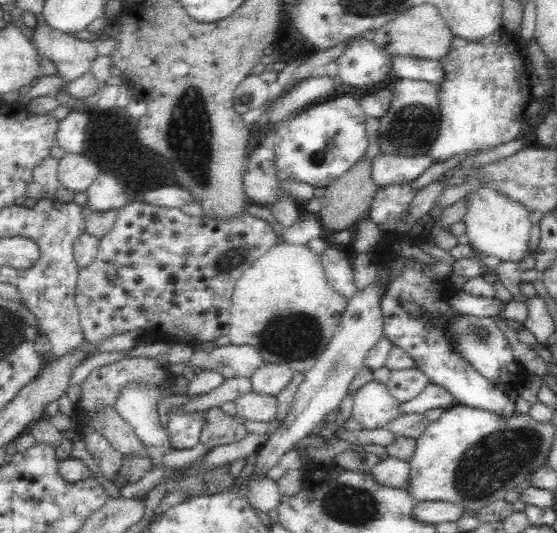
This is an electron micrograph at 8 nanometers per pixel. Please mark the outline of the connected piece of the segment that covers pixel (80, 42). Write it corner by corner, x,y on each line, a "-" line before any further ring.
47,24
39,25
32,29
32,42
37,53
42,58
47,58
57,66
57,76
61,76
64,83
68,84
79,79
90,71
91,64
98,56
96,47
92,44
90,36
67,36
63,32
49,27

